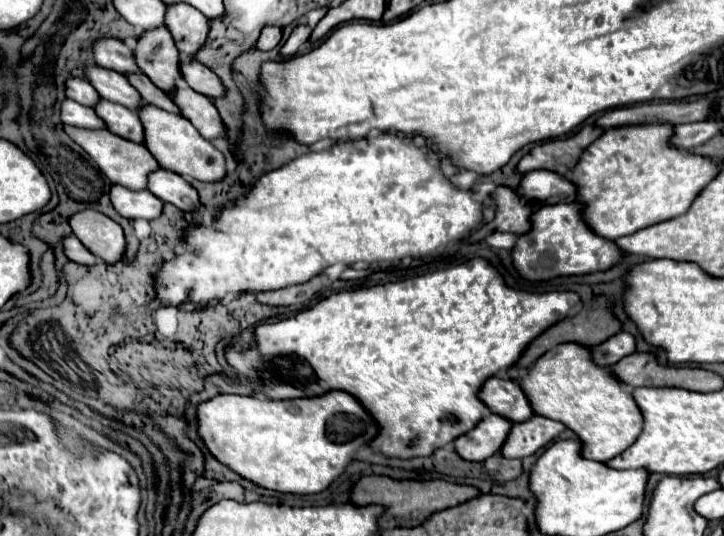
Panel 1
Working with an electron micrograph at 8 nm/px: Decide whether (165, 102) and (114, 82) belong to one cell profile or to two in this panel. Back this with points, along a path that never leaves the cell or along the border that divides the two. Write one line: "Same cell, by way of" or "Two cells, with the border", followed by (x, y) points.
Two cells, with the border (124, 74), (124, 77), (127, 77), (127, 80), (131, 82), (131, 84), (135, 86), (137, 90), (139, 90), (140, 97), (143, 97), (143, 102)

